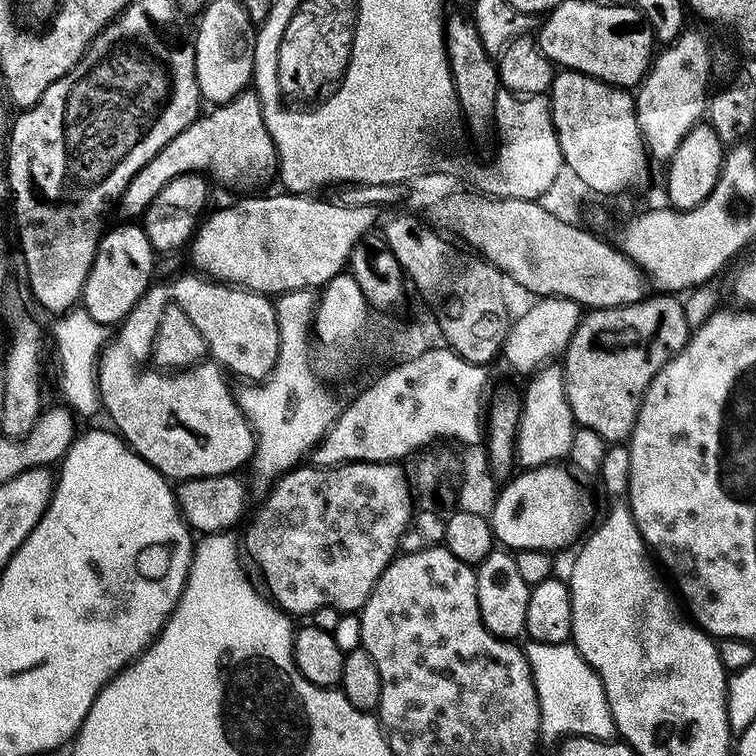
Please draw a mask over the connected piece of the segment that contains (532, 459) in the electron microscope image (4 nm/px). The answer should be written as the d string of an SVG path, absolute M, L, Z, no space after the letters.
M552 367L537 368L528 380L528 389L522 392L523 404L520 424L517 426L515 463L524 470L563 461L578 427L572 419L570 402L566 398L563 371L559 367Z

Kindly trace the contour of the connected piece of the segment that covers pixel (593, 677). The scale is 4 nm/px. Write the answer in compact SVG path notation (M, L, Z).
M571 642L562 644L529 643L528 665L540 699L540 735L545 741L559 741L570 736L594 736L611 741L617 735L612 711L600 681L600 675L589 666Z

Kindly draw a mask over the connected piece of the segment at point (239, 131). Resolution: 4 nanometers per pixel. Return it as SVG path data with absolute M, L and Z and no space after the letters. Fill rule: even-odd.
M255 90L239 92L233 100L215 105L208 111L212 112L206 113L207 111L205 111L203 114L197 115L192 124L186 126L186 130L182 130L182 134L178 134L173 140L166 142L166 146L162 146L162 150L158 150L158 154L154 154L154 158L150 158L150 162L146 162L146 166L142 166L142 170L138 170L138 174L134 174L134 178L130 178L126 190L118 201L118 209L120 208L121 214L124 215L121 217L143 217L150 202L154 202L154 198L158 198L162 186L166 186L176 176L207 174L213 181L216 179L221 180L224 184L236 184L239 180L260 180L263 176L270 175L271 172L273 175L278 164L276 147L266 130L260 96Z

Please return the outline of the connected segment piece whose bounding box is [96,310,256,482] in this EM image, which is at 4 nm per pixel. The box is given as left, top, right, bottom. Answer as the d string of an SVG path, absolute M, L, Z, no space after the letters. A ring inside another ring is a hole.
M132 311L118 331L124 340L113 339L101 351L96 386L99 403L108 407L111 427L124 443L172 482L221 476L245 467L256 450L256 437L223 374L209 362L201 363L198 370L175 374L136 372L136 356L128 340L140 336L139 311Z

